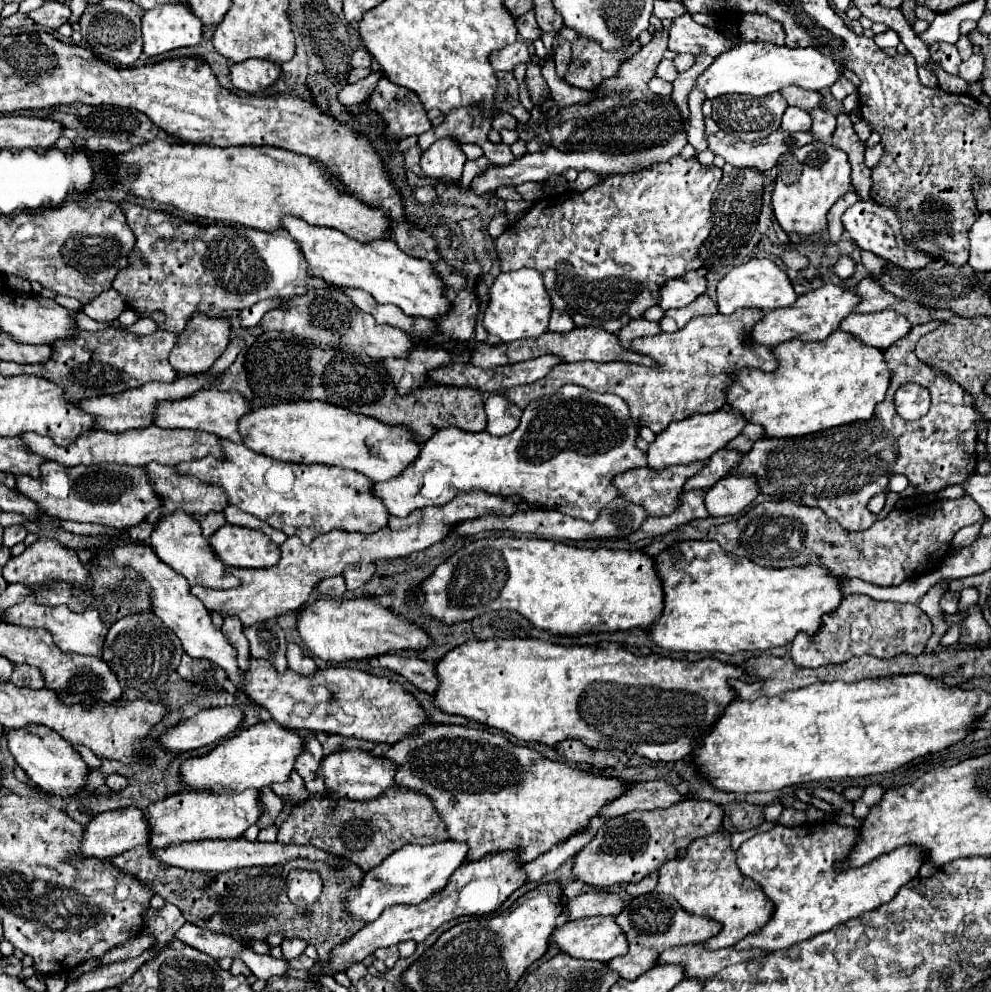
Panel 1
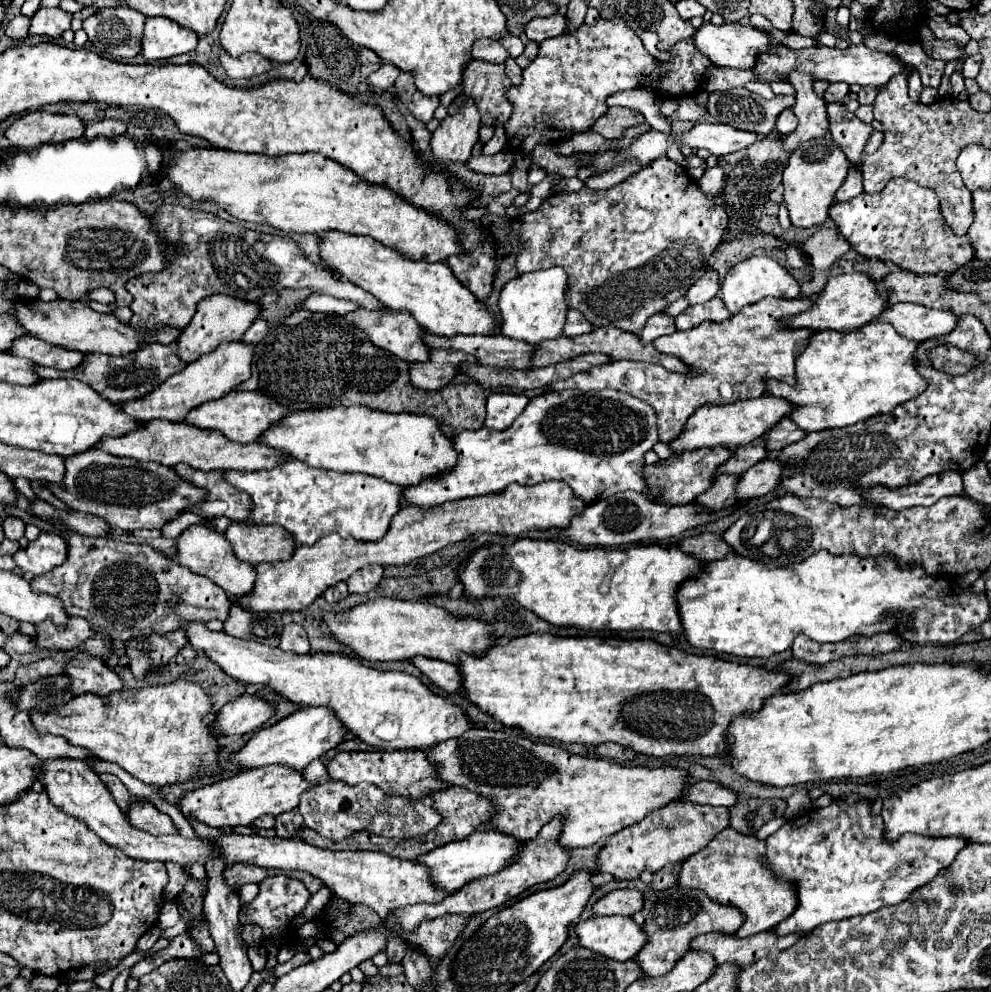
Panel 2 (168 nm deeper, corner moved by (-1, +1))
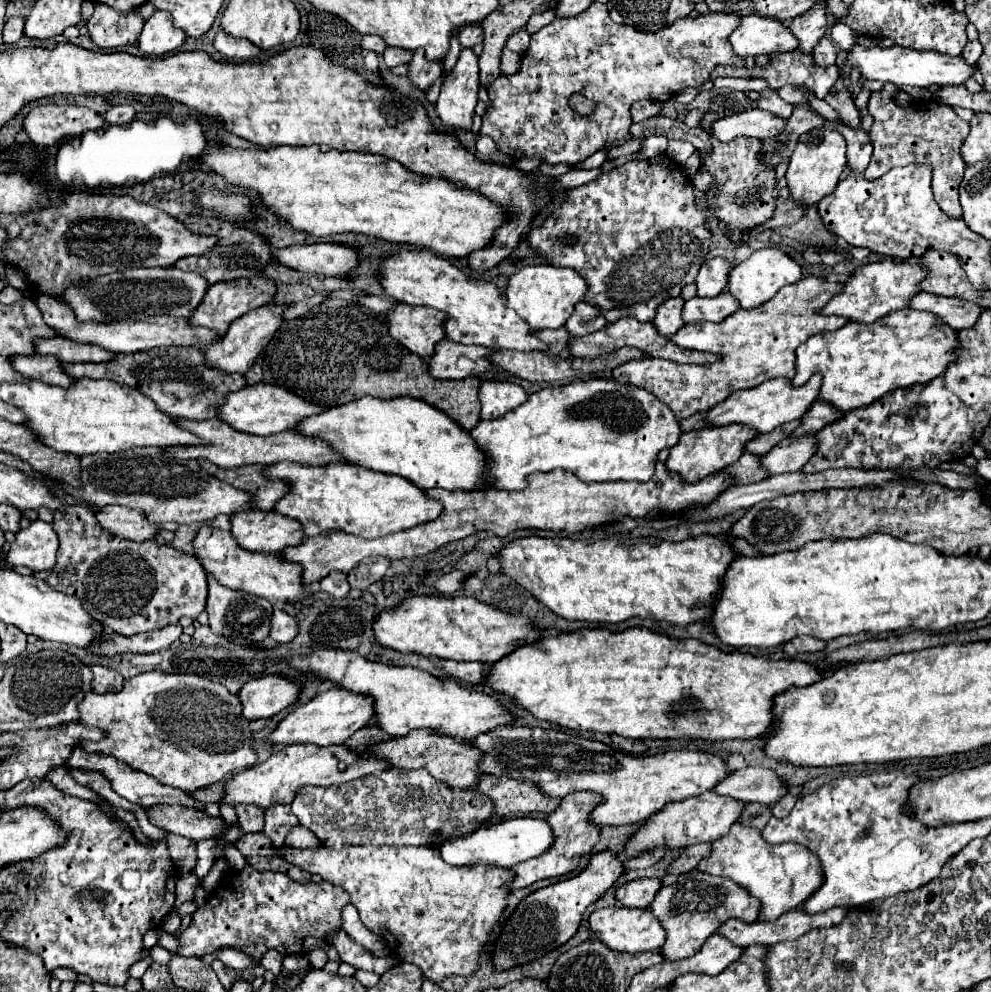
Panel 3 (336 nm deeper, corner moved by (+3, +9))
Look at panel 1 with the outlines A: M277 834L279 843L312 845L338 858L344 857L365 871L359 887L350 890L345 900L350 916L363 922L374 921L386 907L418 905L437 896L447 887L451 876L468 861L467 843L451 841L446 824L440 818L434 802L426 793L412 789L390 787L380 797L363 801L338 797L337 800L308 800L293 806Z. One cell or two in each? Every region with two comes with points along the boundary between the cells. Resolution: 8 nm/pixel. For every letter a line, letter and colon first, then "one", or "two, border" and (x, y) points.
A: two, border (448, 839), (427, 845), (406, 844), (397, 851), (390, 853), (376, 867), (365, 872)

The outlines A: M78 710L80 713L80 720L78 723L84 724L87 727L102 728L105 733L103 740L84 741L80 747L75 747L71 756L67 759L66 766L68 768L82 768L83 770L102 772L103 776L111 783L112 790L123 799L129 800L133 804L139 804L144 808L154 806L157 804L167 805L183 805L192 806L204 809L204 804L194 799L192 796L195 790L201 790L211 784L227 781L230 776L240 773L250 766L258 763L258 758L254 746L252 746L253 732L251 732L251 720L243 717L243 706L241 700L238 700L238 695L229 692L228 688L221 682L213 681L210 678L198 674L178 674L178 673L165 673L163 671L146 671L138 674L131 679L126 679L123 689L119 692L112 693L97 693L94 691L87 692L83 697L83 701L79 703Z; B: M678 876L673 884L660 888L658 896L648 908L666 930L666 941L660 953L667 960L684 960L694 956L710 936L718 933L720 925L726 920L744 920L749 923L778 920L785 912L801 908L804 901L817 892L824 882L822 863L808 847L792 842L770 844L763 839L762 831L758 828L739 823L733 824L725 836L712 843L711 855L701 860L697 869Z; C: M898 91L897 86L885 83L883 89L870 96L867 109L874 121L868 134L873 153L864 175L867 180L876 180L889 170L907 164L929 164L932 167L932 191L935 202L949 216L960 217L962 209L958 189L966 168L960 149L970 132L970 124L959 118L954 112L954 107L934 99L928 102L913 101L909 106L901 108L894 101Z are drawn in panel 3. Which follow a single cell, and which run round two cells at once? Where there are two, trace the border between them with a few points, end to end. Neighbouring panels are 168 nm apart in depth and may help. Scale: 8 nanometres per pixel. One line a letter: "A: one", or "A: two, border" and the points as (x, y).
A: two, border (79, 747), (90, 753), (112, 755), (133, 769), (191, 795)
B: two, border (697, 869), (715, 875), (726, 876), (744, 887), (759, 903), (758, 920)
C: one

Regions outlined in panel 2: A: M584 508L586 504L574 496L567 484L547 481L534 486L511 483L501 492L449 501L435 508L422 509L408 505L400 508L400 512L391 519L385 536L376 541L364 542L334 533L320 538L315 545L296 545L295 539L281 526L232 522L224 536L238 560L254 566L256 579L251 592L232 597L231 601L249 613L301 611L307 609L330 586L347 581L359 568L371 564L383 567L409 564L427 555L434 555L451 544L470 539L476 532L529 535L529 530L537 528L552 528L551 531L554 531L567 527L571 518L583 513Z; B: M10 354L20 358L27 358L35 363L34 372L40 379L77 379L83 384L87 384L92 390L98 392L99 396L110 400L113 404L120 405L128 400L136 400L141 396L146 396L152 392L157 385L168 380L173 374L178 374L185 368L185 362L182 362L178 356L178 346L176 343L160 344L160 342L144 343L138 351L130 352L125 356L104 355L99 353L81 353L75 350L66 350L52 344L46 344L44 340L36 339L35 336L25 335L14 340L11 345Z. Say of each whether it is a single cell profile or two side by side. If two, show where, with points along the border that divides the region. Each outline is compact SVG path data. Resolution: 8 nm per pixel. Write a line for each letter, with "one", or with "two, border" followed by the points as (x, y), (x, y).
A: two, border (296, 545), (290, 556), (286, 559), (262, 562), (254, 566)
B: two, border (83, 353), (81, 362), (77, 366), (68, 369), (36, 365)

